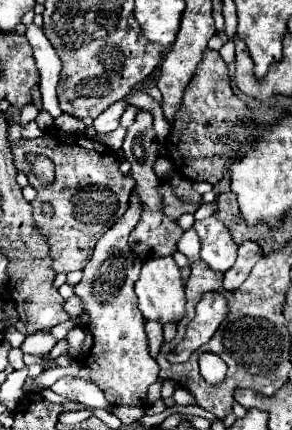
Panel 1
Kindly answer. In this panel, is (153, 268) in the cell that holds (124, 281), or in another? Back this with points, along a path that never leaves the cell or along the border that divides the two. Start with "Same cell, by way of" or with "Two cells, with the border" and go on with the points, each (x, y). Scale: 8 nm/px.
Two cells, with the border (143, 264), (139, 279), (135, 284), (135, 292), (138, 309), (140, 309), (147, 322)

